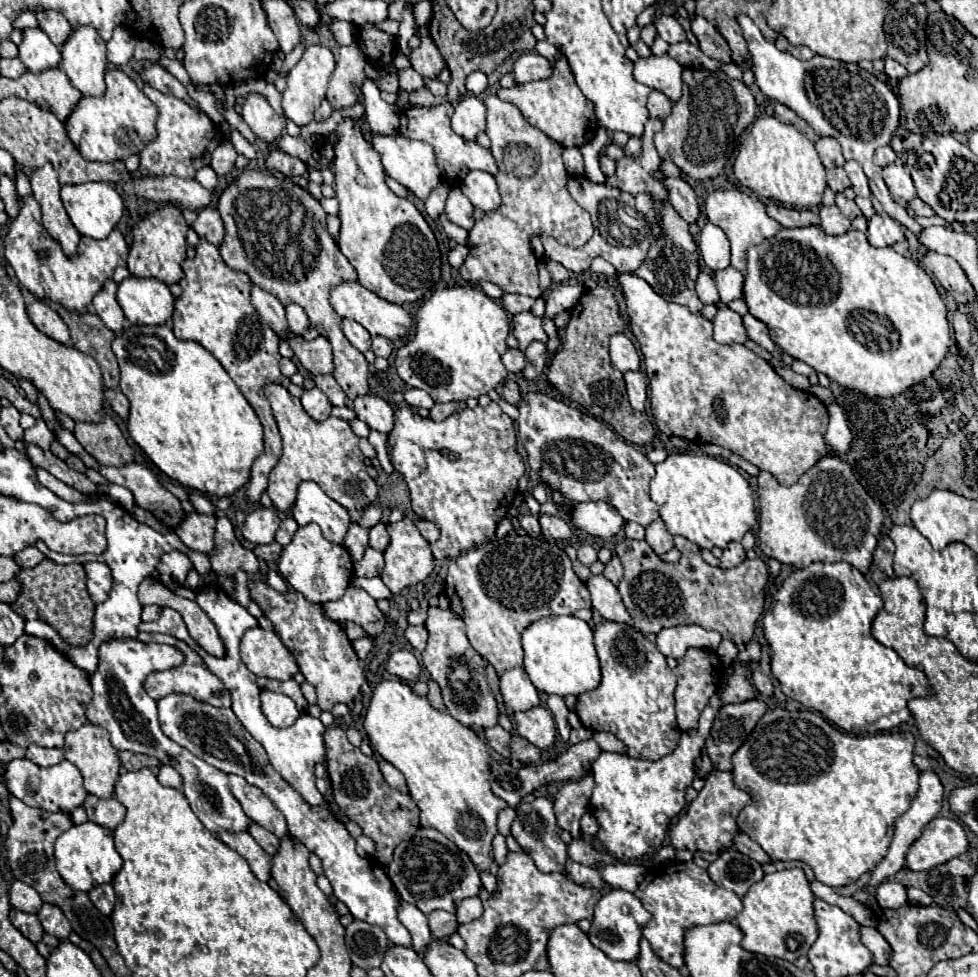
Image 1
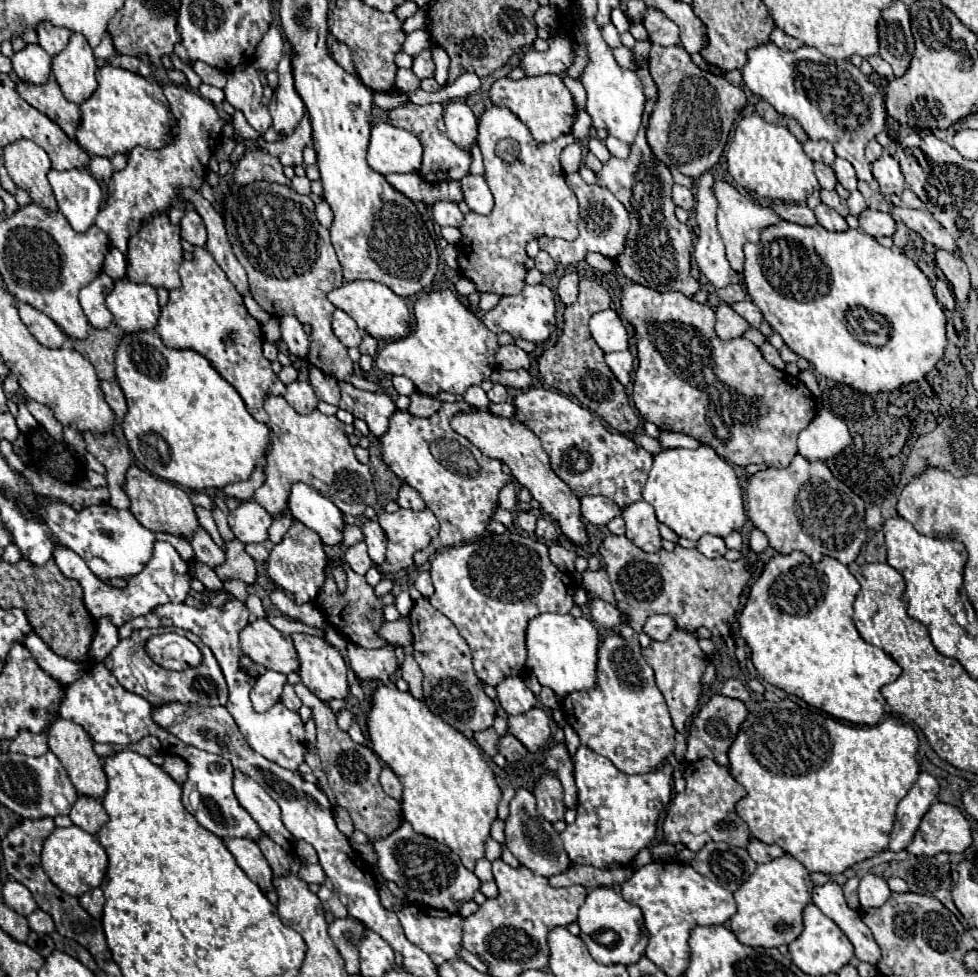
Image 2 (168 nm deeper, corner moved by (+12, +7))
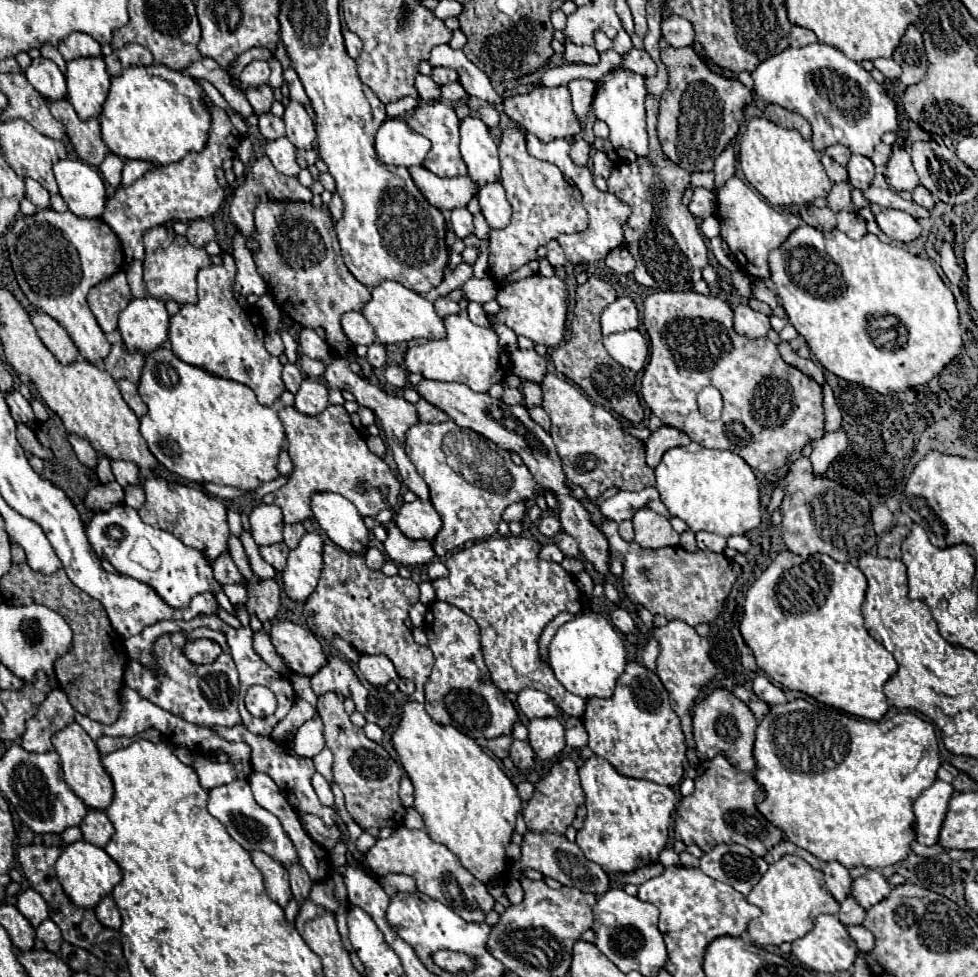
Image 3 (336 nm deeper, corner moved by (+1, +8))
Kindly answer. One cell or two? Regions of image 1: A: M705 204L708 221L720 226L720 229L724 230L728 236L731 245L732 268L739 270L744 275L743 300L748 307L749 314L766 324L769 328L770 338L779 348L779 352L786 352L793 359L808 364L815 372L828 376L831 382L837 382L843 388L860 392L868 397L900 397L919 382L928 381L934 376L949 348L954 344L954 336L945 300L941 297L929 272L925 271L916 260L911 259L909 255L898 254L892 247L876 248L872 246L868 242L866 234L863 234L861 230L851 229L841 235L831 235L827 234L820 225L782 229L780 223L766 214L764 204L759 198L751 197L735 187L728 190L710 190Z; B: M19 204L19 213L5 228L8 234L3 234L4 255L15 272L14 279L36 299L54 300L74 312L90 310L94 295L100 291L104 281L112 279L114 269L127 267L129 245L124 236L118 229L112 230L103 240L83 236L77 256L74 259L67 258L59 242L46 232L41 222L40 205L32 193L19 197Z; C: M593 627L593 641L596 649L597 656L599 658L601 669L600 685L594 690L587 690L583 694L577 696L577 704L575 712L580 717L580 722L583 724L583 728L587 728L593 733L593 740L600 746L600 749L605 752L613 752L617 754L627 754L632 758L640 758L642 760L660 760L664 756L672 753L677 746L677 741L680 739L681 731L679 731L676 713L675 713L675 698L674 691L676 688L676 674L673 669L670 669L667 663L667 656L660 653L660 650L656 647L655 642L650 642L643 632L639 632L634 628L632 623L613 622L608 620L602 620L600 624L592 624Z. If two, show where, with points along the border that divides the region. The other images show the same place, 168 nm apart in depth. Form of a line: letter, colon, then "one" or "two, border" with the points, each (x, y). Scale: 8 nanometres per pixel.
A: two, border (781, 229), (770, 237), (766, 237), (752, 245), (745, 252), (746, 263), (743, 273)
B: one
C: two, border (592, 732), (604, 730), (613, 733), (624, 744), (627, 753)

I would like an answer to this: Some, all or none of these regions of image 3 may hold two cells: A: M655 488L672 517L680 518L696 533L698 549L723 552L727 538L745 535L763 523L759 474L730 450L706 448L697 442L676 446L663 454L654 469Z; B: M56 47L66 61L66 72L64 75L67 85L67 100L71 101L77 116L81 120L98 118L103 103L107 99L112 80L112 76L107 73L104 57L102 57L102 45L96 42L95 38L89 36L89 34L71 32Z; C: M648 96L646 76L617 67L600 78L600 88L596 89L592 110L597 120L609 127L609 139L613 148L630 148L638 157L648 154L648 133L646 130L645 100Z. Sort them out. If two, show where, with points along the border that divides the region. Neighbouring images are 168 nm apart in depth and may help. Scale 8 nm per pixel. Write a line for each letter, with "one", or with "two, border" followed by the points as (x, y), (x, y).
A: two, border (696, 533), (703, 530), (717, 533), (726, 538)
B: two, border (101, 56), (82, 55), (66, 62)
C: one

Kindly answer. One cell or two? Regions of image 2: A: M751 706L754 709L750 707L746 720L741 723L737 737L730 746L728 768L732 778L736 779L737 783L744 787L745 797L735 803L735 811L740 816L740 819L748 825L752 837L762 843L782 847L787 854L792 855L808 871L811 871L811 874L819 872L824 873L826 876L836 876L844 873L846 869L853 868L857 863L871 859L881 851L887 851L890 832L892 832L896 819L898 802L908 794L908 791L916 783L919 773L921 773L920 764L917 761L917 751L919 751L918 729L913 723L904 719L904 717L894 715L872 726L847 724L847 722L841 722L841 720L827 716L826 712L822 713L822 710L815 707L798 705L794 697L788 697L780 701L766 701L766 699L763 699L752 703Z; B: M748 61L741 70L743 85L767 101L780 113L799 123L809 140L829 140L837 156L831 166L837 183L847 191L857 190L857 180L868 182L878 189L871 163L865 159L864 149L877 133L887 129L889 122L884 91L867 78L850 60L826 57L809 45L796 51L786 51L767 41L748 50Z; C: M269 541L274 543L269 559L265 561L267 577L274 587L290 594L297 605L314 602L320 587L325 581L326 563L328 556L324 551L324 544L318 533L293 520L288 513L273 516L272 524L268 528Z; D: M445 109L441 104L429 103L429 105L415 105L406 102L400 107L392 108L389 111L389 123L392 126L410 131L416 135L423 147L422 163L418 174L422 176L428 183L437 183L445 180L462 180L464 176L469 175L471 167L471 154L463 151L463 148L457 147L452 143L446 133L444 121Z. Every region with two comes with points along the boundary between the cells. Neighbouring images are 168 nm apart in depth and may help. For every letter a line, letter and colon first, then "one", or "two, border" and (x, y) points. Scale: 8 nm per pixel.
A: one
B: two, border (837, 158), (845, 158), (851, 164), (857, 179)
C: two, border (293, 520), (281, 540), (275, 544)
D: one

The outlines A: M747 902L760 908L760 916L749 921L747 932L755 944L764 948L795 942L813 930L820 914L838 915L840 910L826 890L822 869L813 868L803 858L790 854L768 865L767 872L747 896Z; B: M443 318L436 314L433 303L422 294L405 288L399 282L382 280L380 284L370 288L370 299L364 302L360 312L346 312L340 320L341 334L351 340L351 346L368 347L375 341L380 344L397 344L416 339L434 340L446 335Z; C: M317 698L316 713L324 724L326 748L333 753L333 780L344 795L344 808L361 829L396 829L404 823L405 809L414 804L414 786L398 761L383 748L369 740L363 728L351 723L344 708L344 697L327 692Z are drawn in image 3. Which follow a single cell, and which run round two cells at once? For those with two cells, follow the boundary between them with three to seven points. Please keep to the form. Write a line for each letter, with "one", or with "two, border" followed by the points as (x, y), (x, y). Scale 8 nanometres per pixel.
A: one
B: two, border (361, 311), (360, 313), (373, 328), (376, 340)
C: two, border (403, 772), (400, 777), (397, 794), (399, 801), (406, 808)

